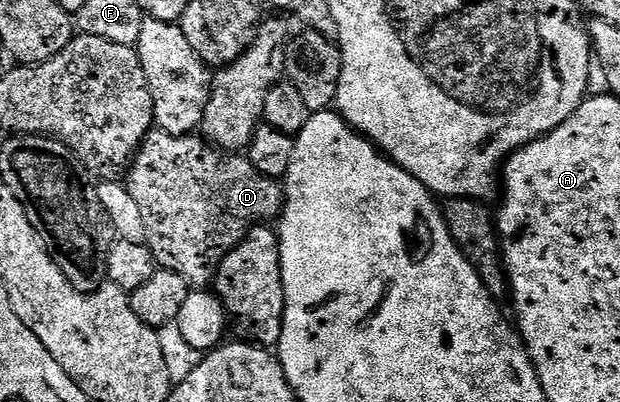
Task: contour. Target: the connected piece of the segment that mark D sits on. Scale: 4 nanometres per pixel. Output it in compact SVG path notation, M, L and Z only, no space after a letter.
M155 128L148 131L148 135L146 135L140 149L136 152L134 161L127 167L126 175L127 174L126 185L128 192L130 196L134 198L134 204L138 204L138 209L142 212L144 242L150 248L157 267L177 274L182 280L188 282L189 287L192 288L207 287L204 285L206 285L207 282L209 285L209 283L215 279L216 270L222 264L224 257L250 233L252 227L267 223L269 221L267 218L272 218L272 220L279 219L286 201L286 194L282 189L281 183L277 181L277 179L262 176L262 174L254 168L254 164L248 162L247 157L241 156L236 152L225 152L211 144L206 144L205 139L200 136L184 134L179 138L178 136L170 136L164 130L157 130Z

